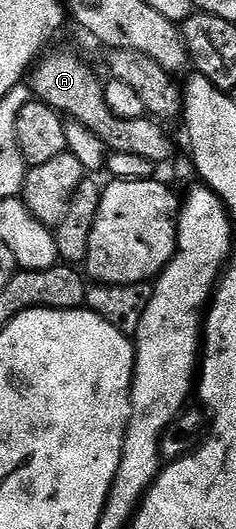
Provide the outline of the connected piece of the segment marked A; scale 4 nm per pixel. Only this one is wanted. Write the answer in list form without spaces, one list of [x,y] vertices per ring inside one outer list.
[[[48,52],[38,58],[37,64],[29,73],[29,88],[38,100],[62,113],[64,118],[73,119],[83,124],[103,141],[111,153],[121,155],[137,155],[140,159],[149,159],[155,166],[162,166],[162,161],[170,162],[171,141],[158,120],[150,116],[141,119],[121,119],[109,111],[109,103],[105,103],[103,94],[104,82],[82,61],[71,53]]]

